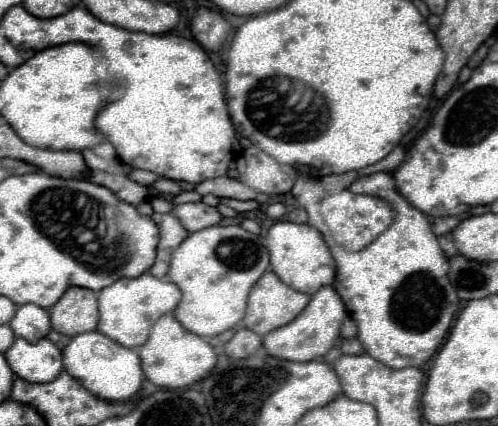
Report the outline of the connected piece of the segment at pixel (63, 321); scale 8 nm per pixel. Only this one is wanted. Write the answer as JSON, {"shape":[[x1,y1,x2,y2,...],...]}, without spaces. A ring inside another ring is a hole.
{"shape":[[70,287,62,299,50,307,50,319,52,329,68,337,94,331,98,325,96,293,82,287]]}

